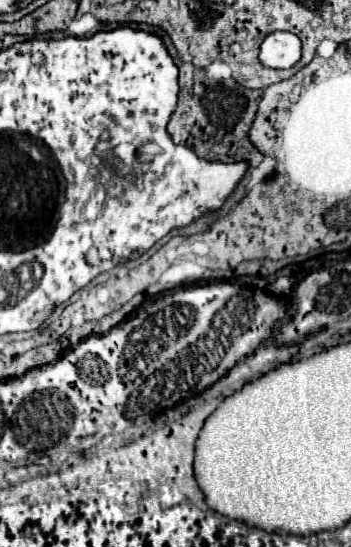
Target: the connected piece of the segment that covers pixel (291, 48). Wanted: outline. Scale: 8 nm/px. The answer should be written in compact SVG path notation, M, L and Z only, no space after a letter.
M272 31L264 37L258 59L270 69L290 69L300 59L300 39L288 31Z

